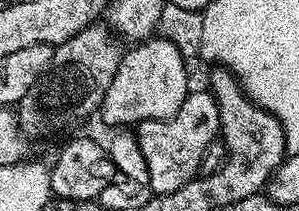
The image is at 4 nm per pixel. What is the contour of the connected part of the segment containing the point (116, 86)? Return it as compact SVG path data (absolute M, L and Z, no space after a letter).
M154 35L126 48L121 54L119 71L115 71L115 79L111 79L111 87L105 92L99 117L109 125L119 125L115 127L136 127L143 121L171 119L191 92L185 65L187 58L180 53L179 47L162 35Z

